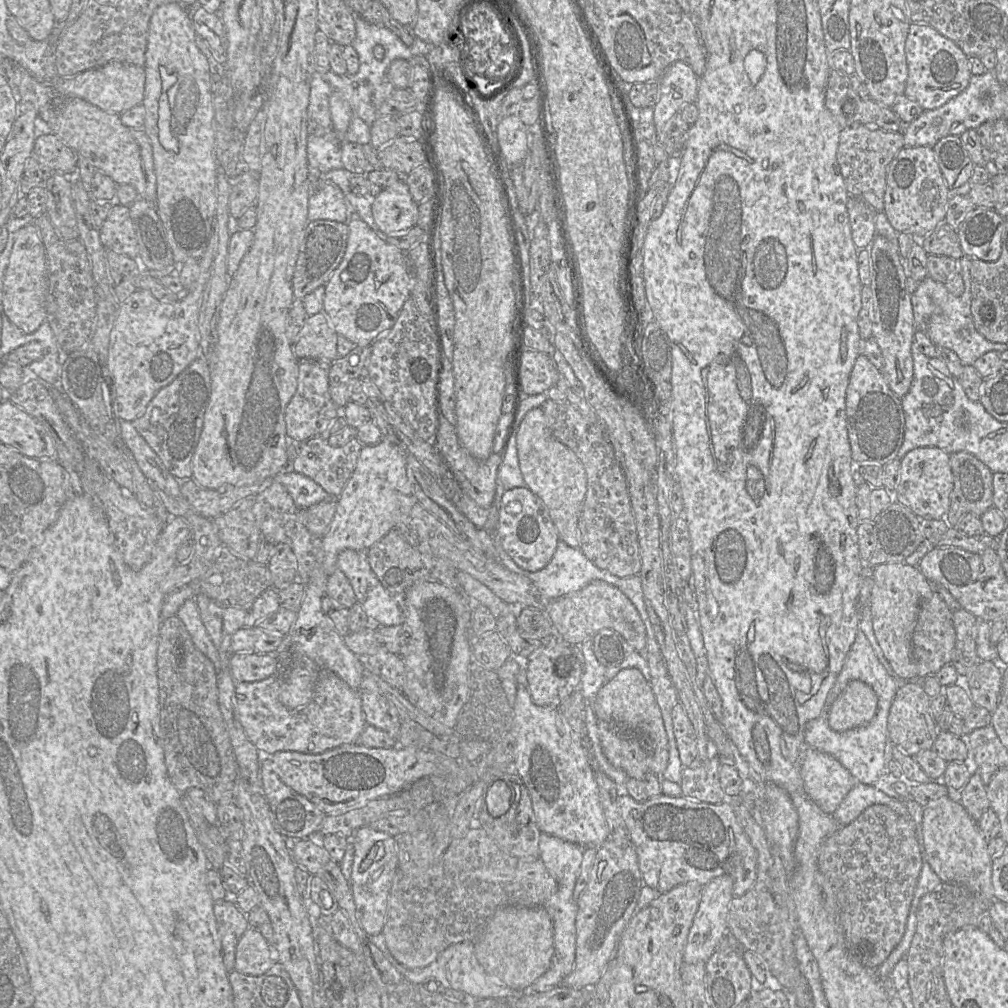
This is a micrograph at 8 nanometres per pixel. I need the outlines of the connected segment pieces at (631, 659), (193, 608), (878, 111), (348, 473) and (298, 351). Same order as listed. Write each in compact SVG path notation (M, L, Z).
M605 628L590 640L597 660L605 667L606 681L623 669L637 669L650 683L651 674L644 653L636 651L619 633Z
M195 598L184 602L175 616L185 625L196 648L213 663L218 679L218 675L221 673L221 661L218 656L218 649L209 637L201 620Z
M830 68L828 73L824 104L841 128L867 125L903 134L907 127L891 108L860 97L848 75L835 68Z
M319 435L298 444L297 453L288 466L319 484L330 497L338 498L352 476L363 444L357 438L340 447L330 446L326 437Z
M322 311L308 316L292 349L298 360L314 360L329 366L339 357L338 333Z

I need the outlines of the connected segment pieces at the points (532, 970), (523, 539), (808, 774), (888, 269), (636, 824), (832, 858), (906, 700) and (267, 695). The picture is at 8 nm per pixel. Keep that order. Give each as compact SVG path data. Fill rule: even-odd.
M504 906L487 921L473 942L475 956L484 970L513 990L530 987L550 968L554 954L552 919L545 907Z
M528 487L512 488L503 494L496 532L507 555L529 572L537 572L548 565L560 540L547 506Z
M814 748L803 751L800 773L806 793L830 815L858 783L836 758Z
M876 234L865 248L870 255L871 302L869 318L872 322L873 337L884 358L882 374L891 390L902 398L910 389L914 364L911 347L917 330L911 295L907 291L907 277L899 256L899 246Z
M661 794L645 802L637 802L630 795L619 798L622 818L636 850L640 872L645 885L666 893L674 887L688 882L707 885L712 879L728 874L734 879L734 897L743 896L752 888L757 877L757 852L737 820L729 800L721 803L706 803L684 796Z
M884 804L869 806L855 820L845 826L839 827L823 842L818 859L817 882L821 888L826 908L841 927L846 948L863 966L873 970L877 969L903 938L911 902L916 891L923 863L923 850L917 835L917 825L915 821L909 814L908 816L901 816L895 810Z
M909 682L900 685L889 710L887 728L892 744L909 755L933 749L940 728L930 710L930 697L920 684Z
M322 669L317 675L312 701L301 708L289 709L278 700L279 672L257 682L237 682L234 695L234 715L248 739L264 756L292 751L305 754L321 754L341 745L357 743L367 725L358 690L350 688L334 672Z

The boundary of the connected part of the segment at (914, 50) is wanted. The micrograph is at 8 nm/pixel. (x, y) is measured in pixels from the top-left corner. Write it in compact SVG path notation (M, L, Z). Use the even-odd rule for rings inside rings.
M911 23L905 41L908 77L904 95L916 101L924 110L939 108L960 94L973 75L968 56L950 39L928 23Z

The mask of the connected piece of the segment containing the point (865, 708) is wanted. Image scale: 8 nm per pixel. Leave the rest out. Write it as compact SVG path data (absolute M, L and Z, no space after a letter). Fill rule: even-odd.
M860 680L850 681L828 706L829 726L844 732L868 724L876 715L878 698L874 690Z

